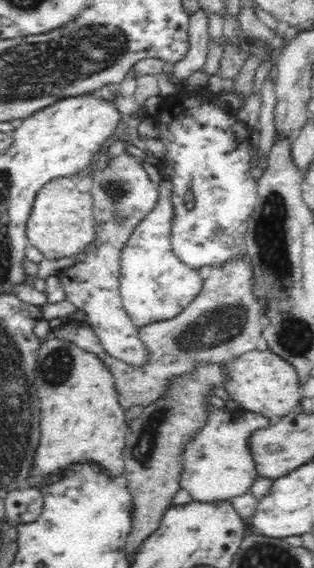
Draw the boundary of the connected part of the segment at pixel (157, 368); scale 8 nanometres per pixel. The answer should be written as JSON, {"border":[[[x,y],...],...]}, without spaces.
{"border":[[[247,256],[229,260],[223,266],[209,268],[203,276],[199,296],[171,320],[159,320],[139,329],[139,338],[148,348],[148,361],[141,366],[132,365],[111,356],[103,348],[99,337],[87,326],[65,326],[53,331],[46,339],[68,340],[87,352],[97,354],[113,375],[119,404],[123,410],[131,406],[147,406],[163,395],[175,376],[191,372],[197,364],[222,364],[246,352],[255,350],[262,337],[263,314],[254,294],[252,264]]]}

